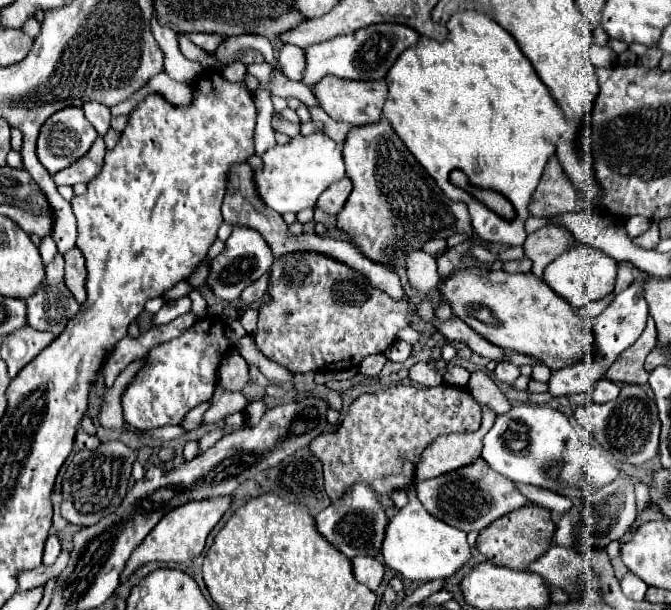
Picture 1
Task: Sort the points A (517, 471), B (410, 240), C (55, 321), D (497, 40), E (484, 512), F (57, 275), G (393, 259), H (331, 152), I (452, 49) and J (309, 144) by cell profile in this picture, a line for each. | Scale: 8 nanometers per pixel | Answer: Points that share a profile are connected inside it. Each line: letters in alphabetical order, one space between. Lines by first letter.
A
B G
C F
D I
E
H J

